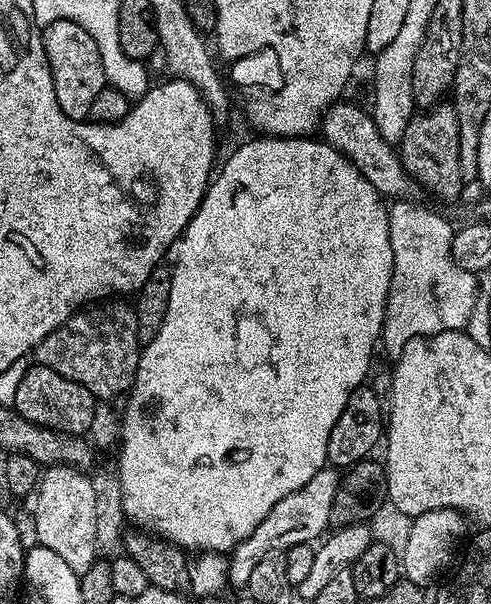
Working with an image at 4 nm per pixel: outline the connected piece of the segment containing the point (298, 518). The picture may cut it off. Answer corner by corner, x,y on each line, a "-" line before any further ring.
324,466
320,472
313,474
313,478
309,478
309,482
305,482
305,486
301,486
301,490
293,490
293,494
281,498
281,502
277,502
277,506
273,506
273,510
269,510
269,514
261,518
261,526
257,526
253,534
249,534
249,538
241,541
230,553
230,583
246,586
249,582
249,574
253,574
253,566
257,566
257,562
261,562
265,554
274,552
285,554
298,544
311,544
318,541
331,524
331,511
340,483
340,473
334,467

